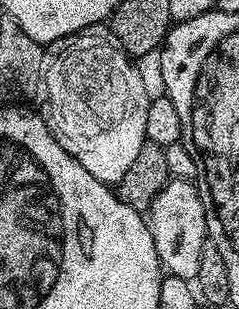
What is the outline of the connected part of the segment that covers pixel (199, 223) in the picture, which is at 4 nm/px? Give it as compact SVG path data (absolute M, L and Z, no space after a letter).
M168 180L157 199L153 199L149 210L149 224L160 266L172 277L194 282L197 263L201 263L201 247L209 240L209 226L198 184L194 180Z

